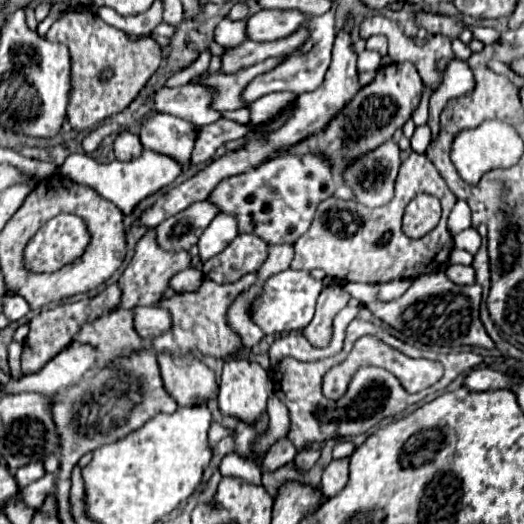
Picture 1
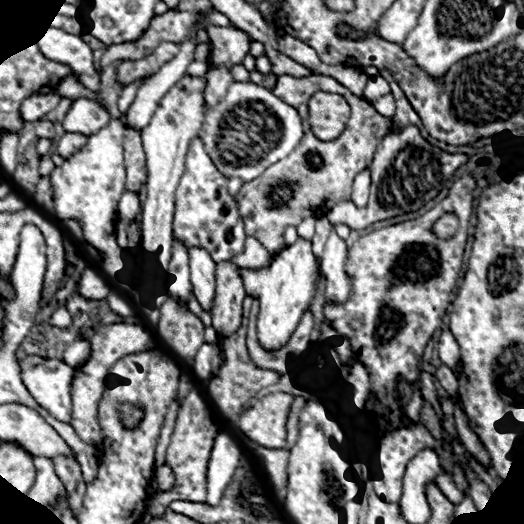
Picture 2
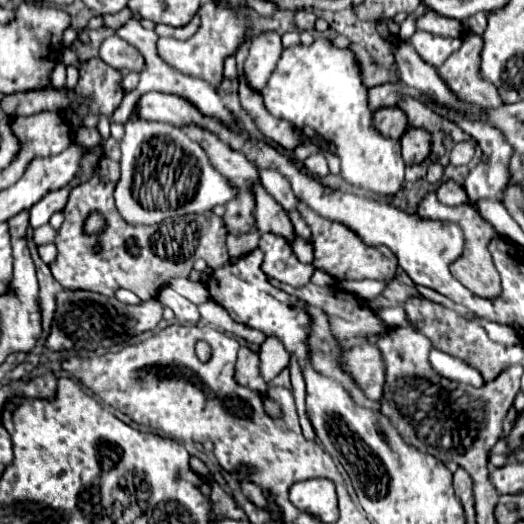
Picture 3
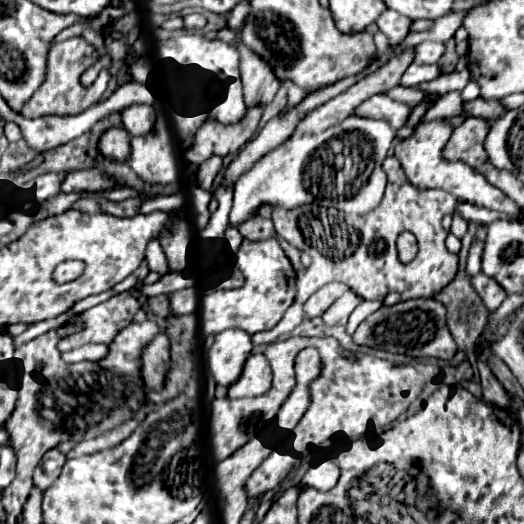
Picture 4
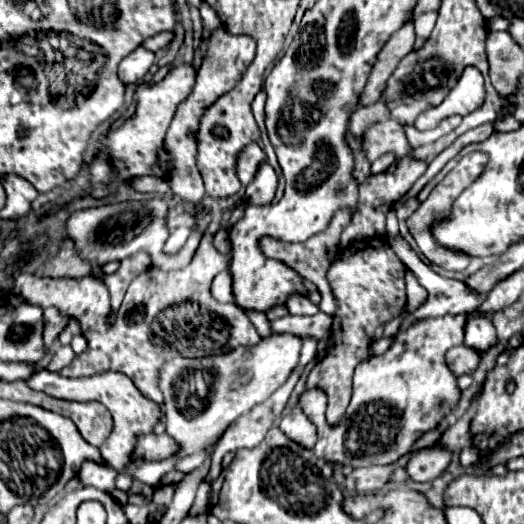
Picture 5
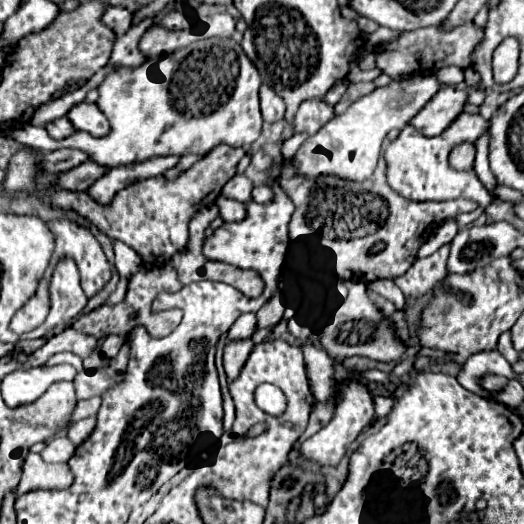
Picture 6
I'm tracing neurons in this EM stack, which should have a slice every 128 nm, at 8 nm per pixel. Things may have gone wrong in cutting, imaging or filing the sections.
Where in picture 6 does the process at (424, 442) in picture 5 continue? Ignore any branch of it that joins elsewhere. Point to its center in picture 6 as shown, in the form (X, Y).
(126, 55)

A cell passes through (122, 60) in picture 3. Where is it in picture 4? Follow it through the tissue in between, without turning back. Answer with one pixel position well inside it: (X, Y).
(429, 53)

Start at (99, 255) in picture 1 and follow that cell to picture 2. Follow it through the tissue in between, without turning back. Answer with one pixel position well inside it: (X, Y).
(112, 342)

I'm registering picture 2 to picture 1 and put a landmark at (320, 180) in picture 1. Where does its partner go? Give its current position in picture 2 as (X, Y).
(219, 179)

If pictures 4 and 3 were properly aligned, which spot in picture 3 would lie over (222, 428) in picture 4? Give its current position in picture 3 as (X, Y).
(282, 416)

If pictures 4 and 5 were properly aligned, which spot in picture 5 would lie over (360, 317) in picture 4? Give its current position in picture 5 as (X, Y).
(146, 241)

